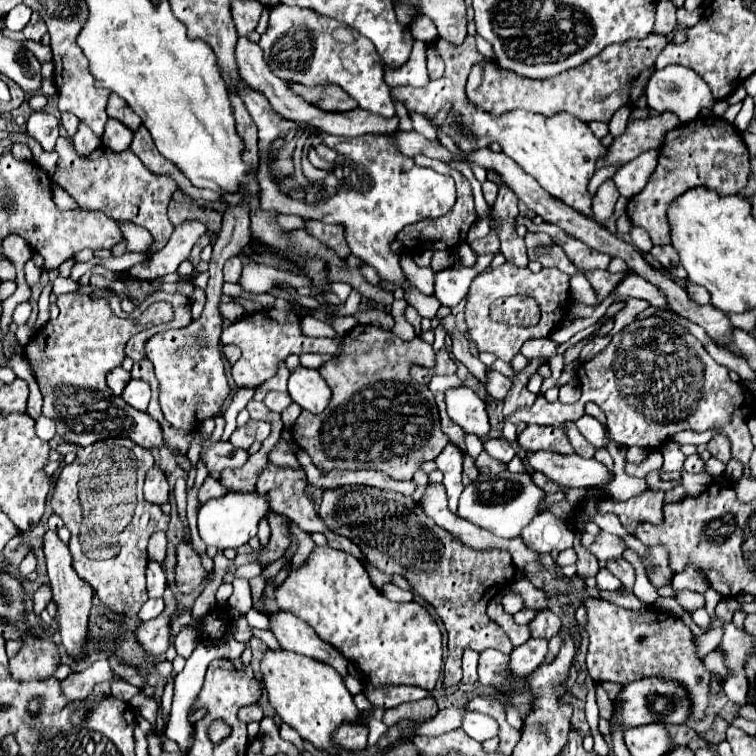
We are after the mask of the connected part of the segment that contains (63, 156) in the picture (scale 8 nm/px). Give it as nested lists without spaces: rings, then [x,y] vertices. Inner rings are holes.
[[[60,136],[56,142],[56,152],[60,162],[58,172],[52,178],[58,186],[64,186],[82,210],[100,210],[114,220],[132,220],[144,226],[154,236],[154,244],[150,246],[152,252],[168,244],[174,226],[166,216],[166,206],[176,190],[176,182],[170,176],[158,176],[146,170],[140,158],[130,150],[112,152],[100,146],[90,156],[78,156],[72,142]]]

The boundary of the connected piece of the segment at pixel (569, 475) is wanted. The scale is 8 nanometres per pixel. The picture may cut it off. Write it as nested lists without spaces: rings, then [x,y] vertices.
[[[526,452],[534,470],[564,488],[602,488],[614,480],[614,474],[598,460],[584,460],[578,454],[562,456],[550,452]]]

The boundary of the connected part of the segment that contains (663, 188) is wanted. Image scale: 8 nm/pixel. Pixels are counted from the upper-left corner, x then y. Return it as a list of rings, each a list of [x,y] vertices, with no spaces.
[[[718,116],[696,118],[666,132],[658,154],[658,166],[648,178],[644,190],[628,200],[626,212],[632,224],[644,228],[650,234],[652,244],[668,244],[670,230],[666,226],[666,206],[676,196],[694,186],[706,186],[710,190],[716,190],[720,196],[740,194],[748,182],[748,174],[750,154],[738,128]]]

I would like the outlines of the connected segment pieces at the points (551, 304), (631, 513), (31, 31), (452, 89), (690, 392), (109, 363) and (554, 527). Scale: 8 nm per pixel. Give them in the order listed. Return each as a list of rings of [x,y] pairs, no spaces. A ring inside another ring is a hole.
[[[504,262],[502,266],[498,266],[494,270],[484,270],[482,274],[478,274],[474,278],[474,282],[468,290],[468,296],[466,296],[466,324],[468,324],[470,338],[476,342],[480,352],[490,352],[504,362],[512,362],[512,358],[520,352],[520,348],[526,340],[546,338],[546,336],[550,336],[550,332],[556,326],[562,324],[564,304],[566,304],[566,274],[562,274],[560,270],[554,270],[554,268],[542,268],[538,274],[534,274],[528,268],[516,268],[516,266],[510,266],[508,262]],[[514,294],[526,294],[538,302],[540,314],[542,314],[538,326],[532,326],[532,328],[506,326],[506,324],[492,322],[488,318],[490,304],[496,298],[514,296]]]
[[[646,490],[628,502],[612,502],[608,496],[598,498],[602,512],[614,512],[618,514],[620,522],[628,528],[628,532],[634,532],[634,526],[638,522],[662,522],[662,506],[664,506],[664,492]]]
[[[32,12],[32,20],[26,24],[26,28],[22,30],[22,34],[28,40],[36,40],[36,42],[46,34],[46,24],[42,22],[42,18],[36,12]]]
[[[466,36],[462,44],[446,42],[444,38],[436,40],[434,50],[446,64],[446,72],[438,80],[430,80],[424,88],[414,86],[396,86],[392,88],[392,98],[406,106],[408,112],[418,112],[430,120],[430,124],[450,136],[462,152],[472,152],[486,148],[492,142],[502,146],[502,152],[510,156],[526,174],[530,174],[548,194],[576,208],[578,212],[590,216],[592,198],[588,196],[588,180],[594,174],[594,160],[606,152],[600,140],[592,130],[578,118],[556,112],[554,116],[544,116],[526,110],[512,110],[500,116],[494,116],[474,102],[468,100],[464,86],[470,74],[470,68],[490,58],[482,56],[476,50],[474,36]]]
[[[648,316],[644,320],[634,320],[624,330],[620,330],[612,342],[598,352],[592,360],[584,362],[578,370],[580,384],[582,384],[582,398],[576,404],[550,404],[546,398],[538,398],[530,408],[518,410],[518,414],[512,414],[509,421],[513,424],[524,422],[526,424],[538,424],[546,426],[564,426],[566,420],[576,420],[584,414],[584,404],[594,402],[602,408],[606,415],[606,426],[610,436],[624,448],[640,446],[646,450],[656,450],[662,446],[672,434],[680,430],[714,430],[716,434],[722,434],[730,440],[732,446],[732,458],[742,462],[744,476],[754,478],[750,474],[748,460],[752,456],[754,444],[750,440],[750,432],[746,426],[746,402],[748,394],[740,386],[740,382],[732,382],[726,368],[720,368],[712,356],[706,352],[706,348],[700,344],[698,338],[694,338],[684,326],[680,326],[676,320],[666,320],[662,316]],[[668,346],[684,346],[678,352],[668,352]]]
[[[78,292],[58,296],[56,306],[60,308],[58,318],[42,326],[28,342],[30,346],[26,346],[26,358],[44,398],[42,414],[56,422],[56,434],[76,446],[90,446],[106,438],[130,438],[146,450],[168,448],[178,466],[188,474],[192,470],[190,460],[166,444],[160,422],[148,412],[134,410],[106,386],[106,374],[124,360],[126,342],[144,328],[170,322],[174,316],[172,306],[168,302],[154,302],[134,320],[118,318],[106,302]],[[28,350],[36,350],[36,356],[28,356]]]
[[[540,514],[534,518],[534,522],[530,522],[530,526],[526,526],[526,530],[522,530],[522,540],[530,550],[538,554],[552,550],[560,552],[572,546],[574,530],[570,522],[562,522],[552,514]]]

